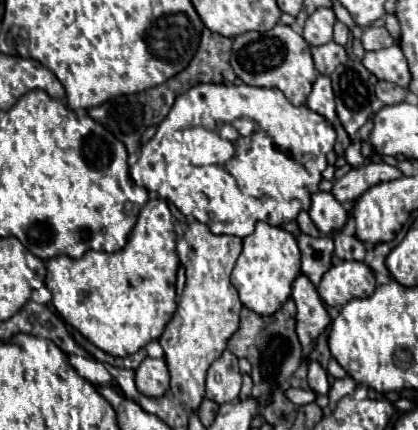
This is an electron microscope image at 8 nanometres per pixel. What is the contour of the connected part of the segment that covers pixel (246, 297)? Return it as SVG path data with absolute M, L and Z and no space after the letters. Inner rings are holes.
M264 221L256 223L252 235L244 239L244 249L232 269L232 285L236 287L244 307L258 315L274 315L292 295L292 283L300 275L300 249L296 239Z

